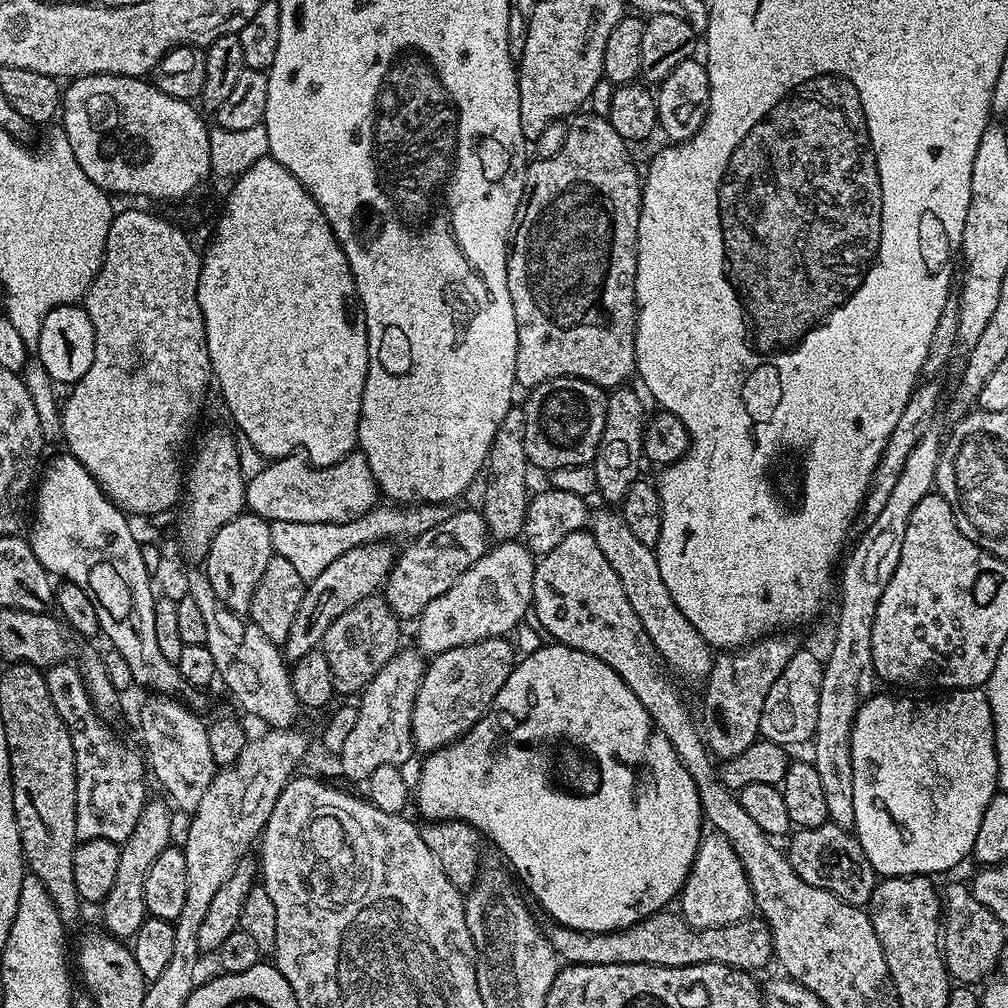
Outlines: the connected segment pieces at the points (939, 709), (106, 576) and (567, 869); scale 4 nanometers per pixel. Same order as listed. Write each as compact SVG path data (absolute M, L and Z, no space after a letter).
M983 687L957 688L941 696L944 696L941 700L911 700L908 696L873 694L865 700L856 715L850 742L850 754L854 766L854 822L856 823L854 835L877 877L935 877L936 872L948 872L951 868L958 867L964 859L972 856L974 838L978 838L978 826L982 826L982 814L986 814L986 806L990 806L990 798L994 798L997 794L998 754L994 738L994 718L987 691Z
M61 450L46 468L47 464L34 492L36 521L30 535L38 562L53 577L64 576L60 578L86 590L96 607L102 636L130 665L133 685L141 684L155 693L183 698L192 706L202 703L204 696L200 692L203 691L182 678L175 663L158 646L154 631L157 597L152 596L153 577L146 570L146 562L142 562L142 550L132 533L129 517L109 500L71 452Z
M547 642L541 648L536 648L524 661L517 663L512 669L512 673L506 678L506 682L498 690L496 696L493 696L487 705L488 713L481 715L479 719L473 723L472 727L467 729L459 738L453 739L447 746L438 748L427 753L428 756L424 760L424 765L420 768L420 781L414 784L414 804L420 807L420 812L424 815L425 821L430 820L465 820L467 824L473 828L484 832L490 839L496 843L496 848L512 863L511 871L518 877L519 883L526 889L527 895L540 903L540 908L549 916L549 921L566 926L570 930L578 930L579 932L617 932L620 928L629 928L632 924L637 924L639 920L643 920L646 916L653 916L654 913L667 909L668 904L677 899L680 895L680 889L688 880L688 875L692 869L692 863L696 857L696 851L702 839L702 831L700 832L700 824L702 825L702 813L700 811L700 791L696 788L696 783L691 774L686 770L686 766L682 766L682 762L674 754L674 746L670 746L670 742L662 733L657 730L655 724L652 723L652 716L646 710L646 706L642 706L642 702L638 702L638 697L634 694L634 690L630 690L630 686L626 686L626 682L622 682L622 678L614 671L610 670L610 666L606 666L606 662L602 662L598 658L594 658L590 654L586 654L582 650L574 650L565 644L557 644L555 642Z

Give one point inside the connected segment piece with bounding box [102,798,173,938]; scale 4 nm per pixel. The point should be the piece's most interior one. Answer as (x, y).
(123, 908)

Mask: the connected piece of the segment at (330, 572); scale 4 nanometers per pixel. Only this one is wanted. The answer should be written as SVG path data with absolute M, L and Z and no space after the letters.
M371 541L352 547L326 566L315 579L309 581L302 602L298 604L298 610L295 611L290 624L290 634L282 646L287 661L294 662L304 654L308 654L323 641L324 634L333 624L334 618L340 617L362 598L379 591L395 563L396 552L391 548L393 547L389 543L383 541Z

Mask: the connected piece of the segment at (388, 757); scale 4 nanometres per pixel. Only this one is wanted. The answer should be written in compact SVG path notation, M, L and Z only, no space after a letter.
M401 647L377 667L372 679L364 685L358 696L358 722L346 737L338 754L340 768L352 780L367 781L378 766L404 763L414 753L412 742L412 715L414 698L424 677L426 660L415 647Z

